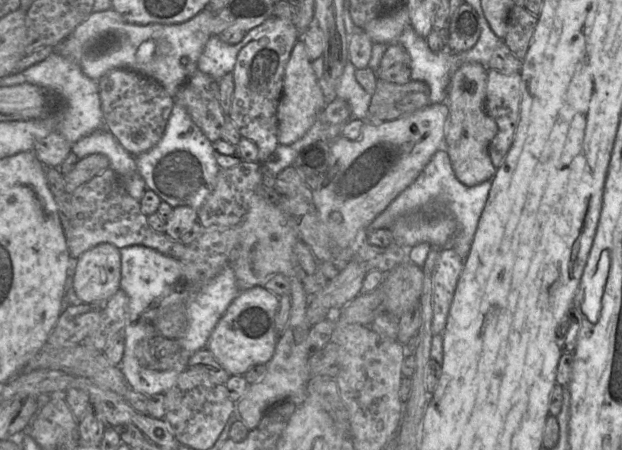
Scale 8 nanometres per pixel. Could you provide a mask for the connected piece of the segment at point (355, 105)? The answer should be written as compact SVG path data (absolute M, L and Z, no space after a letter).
M348 60L337 84L337 98L345 100L351 110L351 119L366 121L371 101L369 94L355 78L355 66Z

